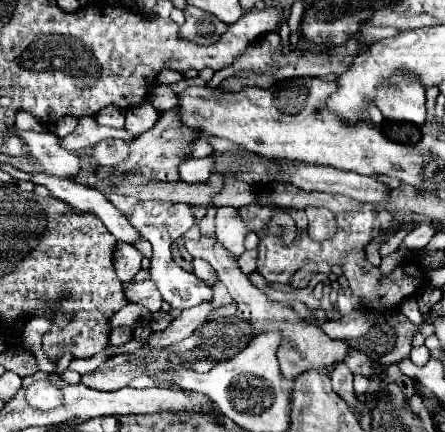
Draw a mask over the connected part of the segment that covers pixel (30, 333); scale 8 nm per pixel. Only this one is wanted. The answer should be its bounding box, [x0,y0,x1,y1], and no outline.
[20,317,56,372]

